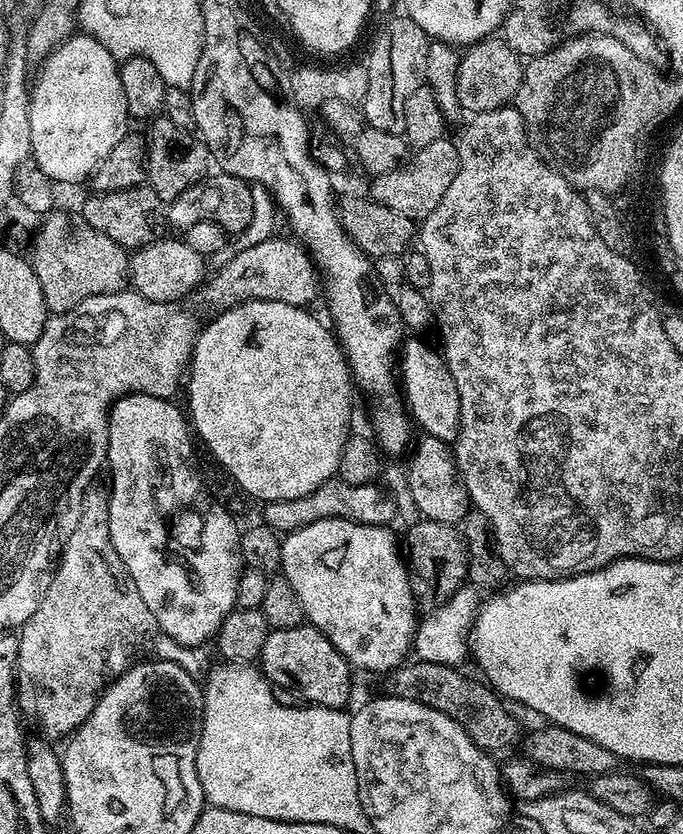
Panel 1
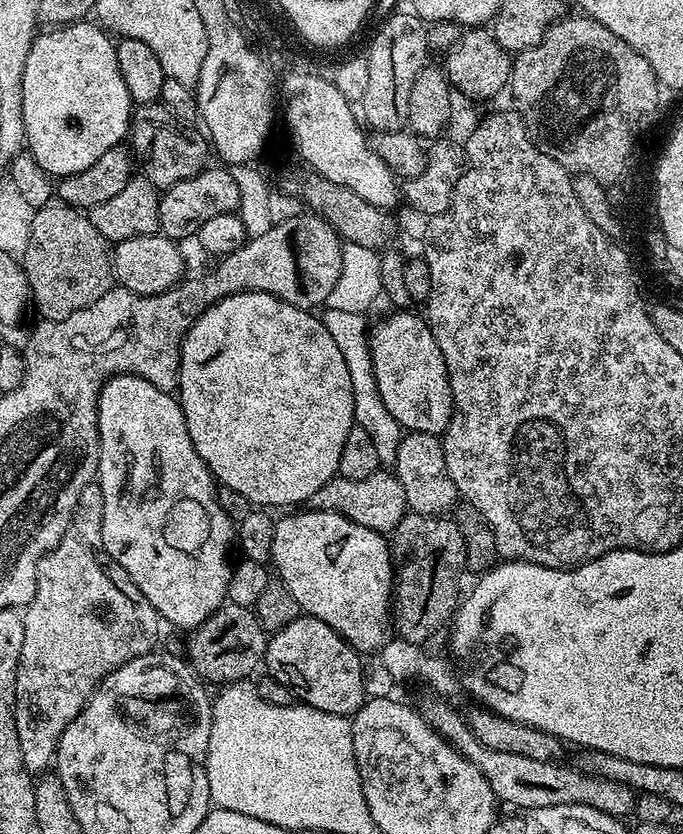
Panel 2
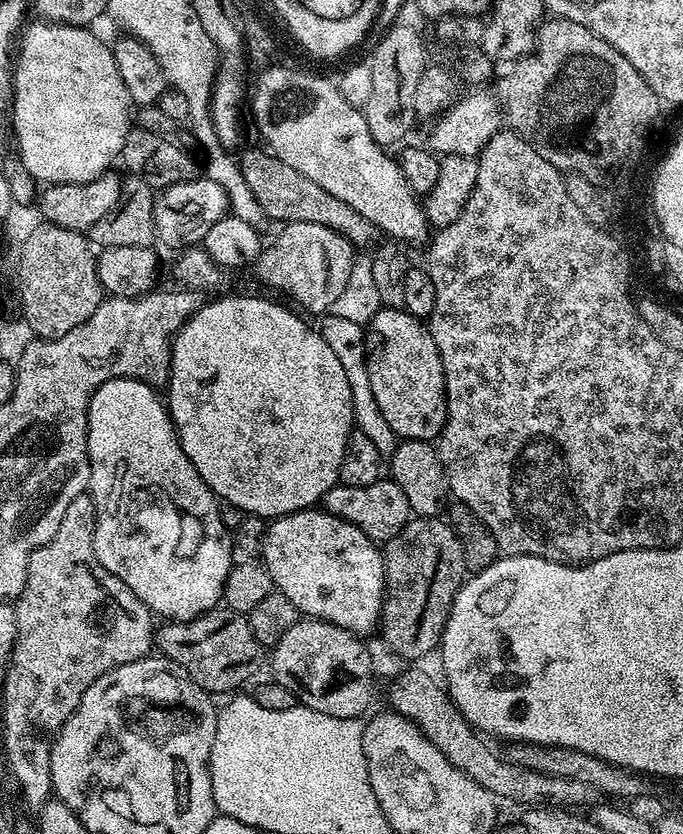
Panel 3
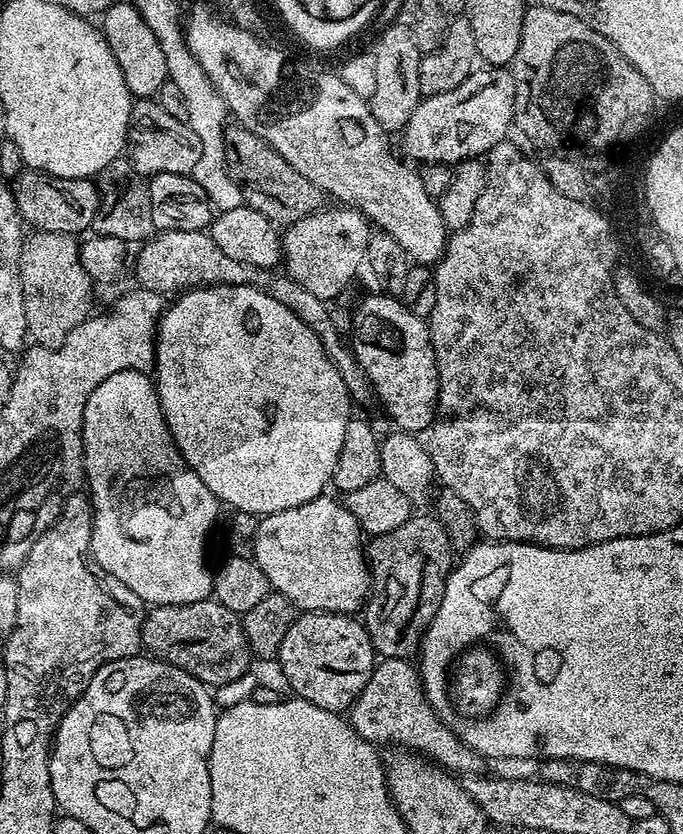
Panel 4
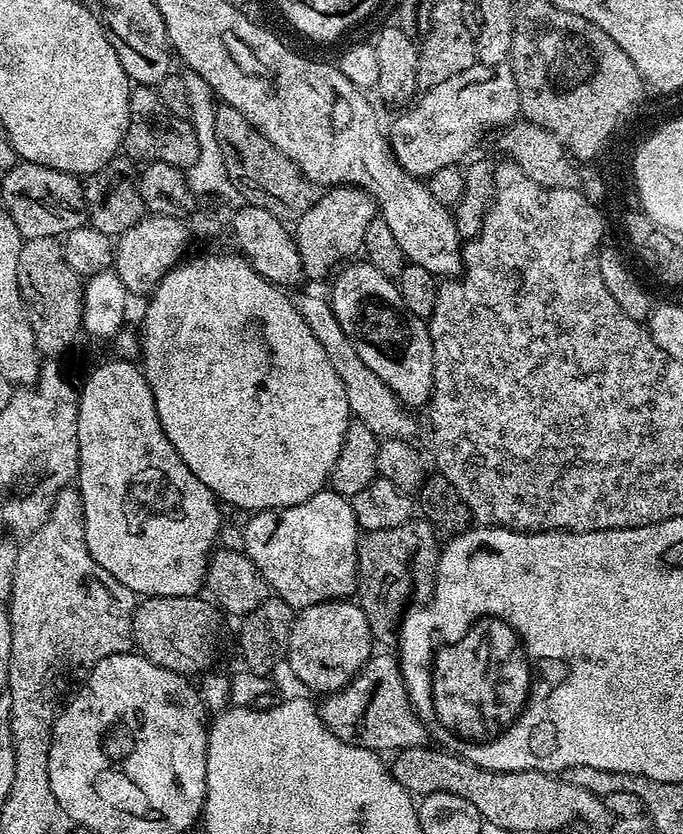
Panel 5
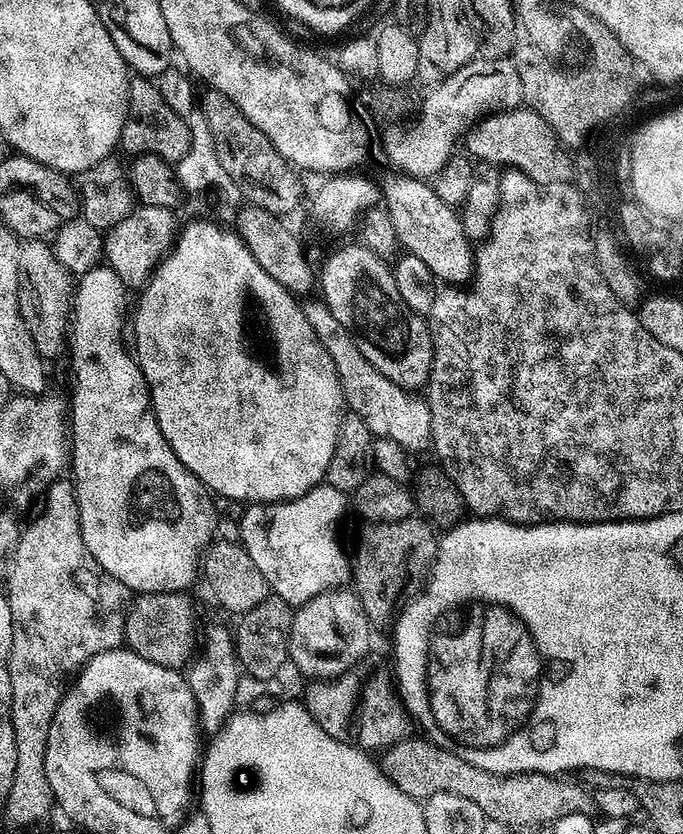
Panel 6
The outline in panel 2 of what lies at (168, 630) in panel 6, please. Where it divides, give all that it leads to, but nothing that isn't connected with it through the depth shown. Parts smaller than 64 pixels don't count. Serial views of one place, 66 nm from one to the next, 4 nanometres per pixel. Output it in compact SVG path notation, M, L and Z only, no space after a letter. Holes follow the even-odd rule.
M229 602L221 604L217 612L210 614L206 622L191 629L187 636L186 659L191 664L193 672L201 681L209 685L216 684L215 686L247 681L248 675L265 663L265 652L270 637L258 622L252 608Z

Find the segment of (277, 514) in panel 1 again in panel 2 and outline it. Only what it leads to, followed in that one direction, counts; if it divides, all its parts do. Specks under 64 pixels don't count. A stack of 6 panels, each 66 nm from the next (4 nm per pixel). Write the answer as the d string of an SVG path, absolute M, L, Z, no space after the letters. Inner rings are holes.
M392 470L375 472L370 478L342 478L337 474L322 486L322 490L315 492L310 504L313 509L342 514L350 522L358 522L358 526L366 526L381 534L391 534L410 511L402 482L398 482Z

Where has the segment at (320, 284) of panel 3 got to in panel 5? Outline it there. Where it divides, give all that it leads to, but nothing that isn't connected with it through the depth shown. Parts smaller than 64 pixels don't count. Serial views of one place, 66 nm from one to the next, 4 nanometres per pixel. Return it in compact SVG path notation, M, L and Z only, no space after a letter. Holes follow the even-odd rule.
M332 186L325 196L317 195L312 204L295 221L294 235L298 254L304 263L305 277L310 281L320 280L323 276L331 277L345 262L351 261L355 252L364 246L366 226L377 219L376 201L369 192L362 188Z

